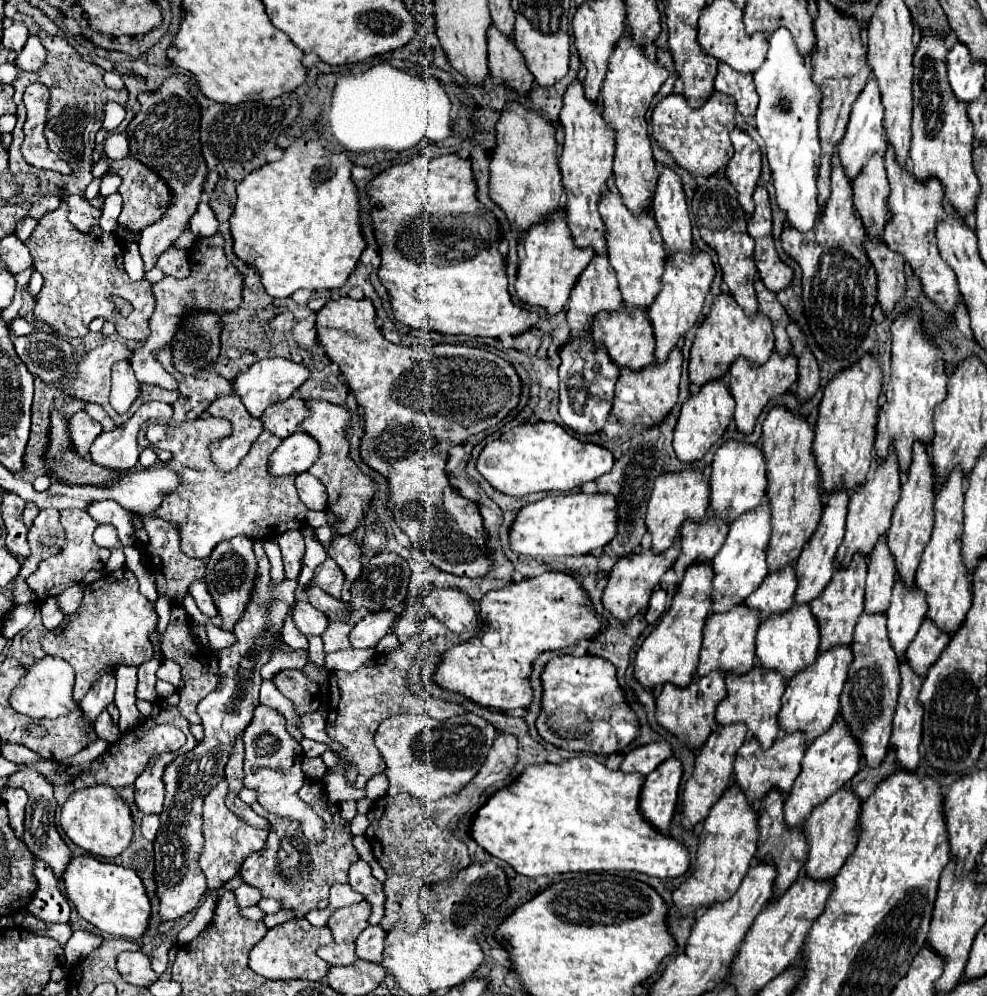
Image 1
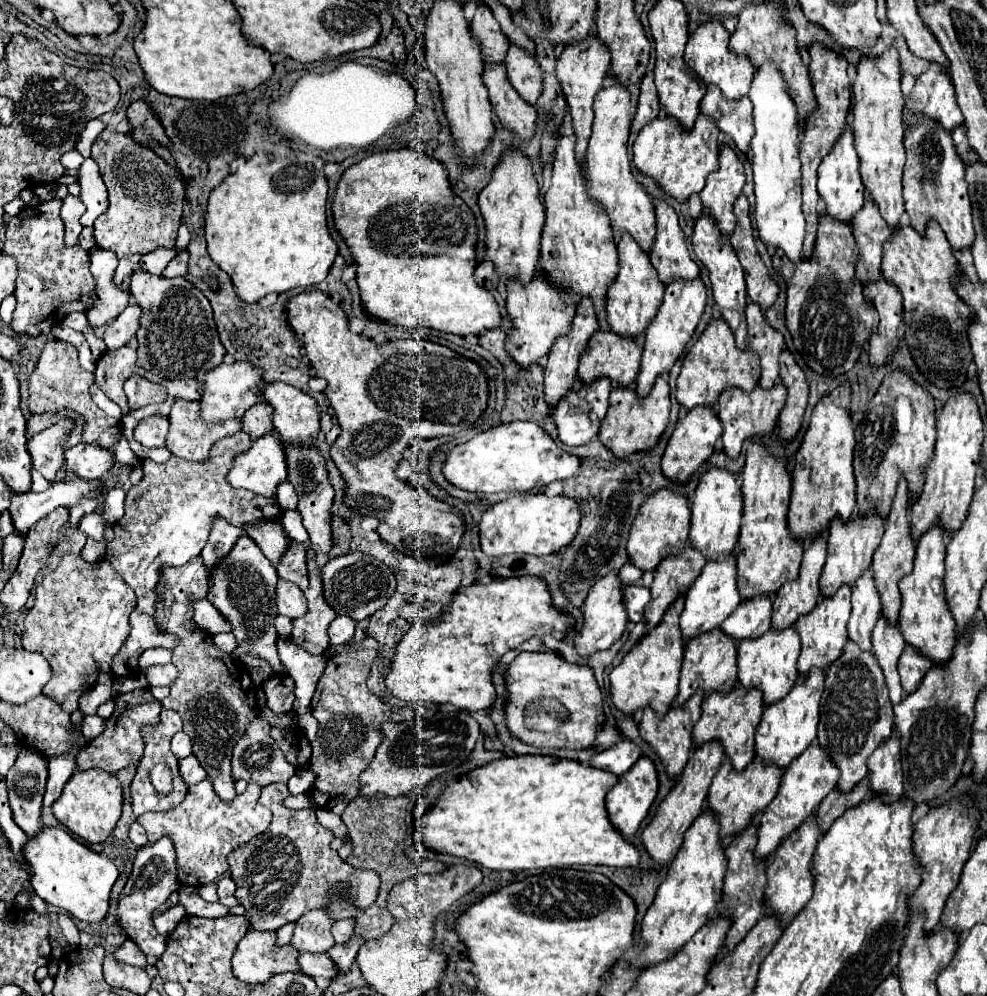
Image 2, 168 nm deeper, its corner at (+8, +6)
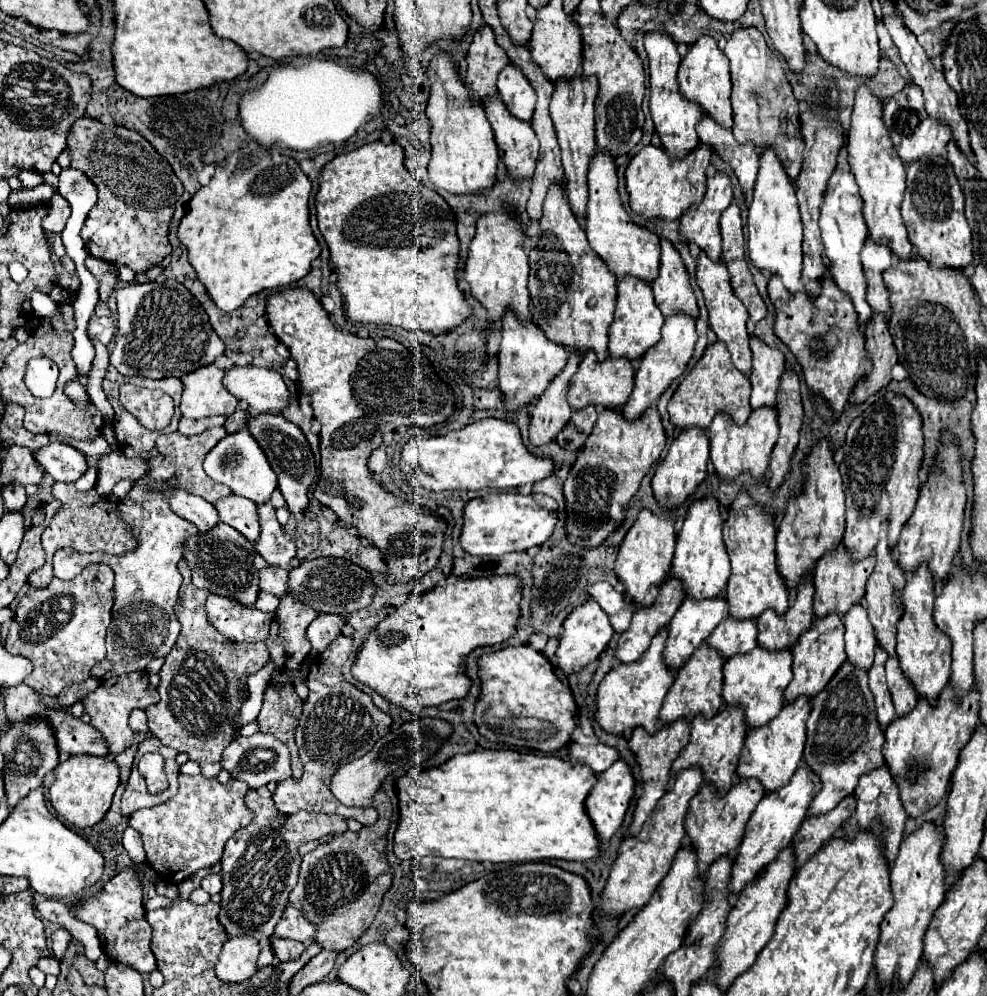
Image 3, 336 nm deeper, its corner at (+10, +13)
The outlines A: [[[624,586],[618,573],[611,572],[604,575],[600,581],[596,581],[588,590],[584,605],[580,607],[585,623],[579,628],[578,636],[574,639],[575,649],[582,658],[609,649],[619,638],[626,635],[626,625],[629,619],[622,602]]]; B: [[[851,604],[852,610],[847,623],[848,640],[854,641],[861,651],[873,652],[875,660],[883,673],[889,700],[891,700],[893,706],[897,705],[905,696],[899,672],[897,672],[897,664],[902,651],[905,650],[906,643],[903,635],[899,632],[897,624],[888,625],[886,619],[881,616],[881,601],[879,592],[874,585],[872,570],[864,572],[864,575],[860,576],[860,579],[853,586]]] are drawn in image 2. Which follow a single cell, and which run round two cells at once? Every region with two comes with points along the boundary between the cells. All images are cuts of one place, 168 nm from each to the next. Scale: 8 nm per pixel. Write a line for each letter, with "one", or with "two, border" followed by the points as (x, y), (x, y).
A: one
B: two, border (880, 615), (871, 631), (872, 651)

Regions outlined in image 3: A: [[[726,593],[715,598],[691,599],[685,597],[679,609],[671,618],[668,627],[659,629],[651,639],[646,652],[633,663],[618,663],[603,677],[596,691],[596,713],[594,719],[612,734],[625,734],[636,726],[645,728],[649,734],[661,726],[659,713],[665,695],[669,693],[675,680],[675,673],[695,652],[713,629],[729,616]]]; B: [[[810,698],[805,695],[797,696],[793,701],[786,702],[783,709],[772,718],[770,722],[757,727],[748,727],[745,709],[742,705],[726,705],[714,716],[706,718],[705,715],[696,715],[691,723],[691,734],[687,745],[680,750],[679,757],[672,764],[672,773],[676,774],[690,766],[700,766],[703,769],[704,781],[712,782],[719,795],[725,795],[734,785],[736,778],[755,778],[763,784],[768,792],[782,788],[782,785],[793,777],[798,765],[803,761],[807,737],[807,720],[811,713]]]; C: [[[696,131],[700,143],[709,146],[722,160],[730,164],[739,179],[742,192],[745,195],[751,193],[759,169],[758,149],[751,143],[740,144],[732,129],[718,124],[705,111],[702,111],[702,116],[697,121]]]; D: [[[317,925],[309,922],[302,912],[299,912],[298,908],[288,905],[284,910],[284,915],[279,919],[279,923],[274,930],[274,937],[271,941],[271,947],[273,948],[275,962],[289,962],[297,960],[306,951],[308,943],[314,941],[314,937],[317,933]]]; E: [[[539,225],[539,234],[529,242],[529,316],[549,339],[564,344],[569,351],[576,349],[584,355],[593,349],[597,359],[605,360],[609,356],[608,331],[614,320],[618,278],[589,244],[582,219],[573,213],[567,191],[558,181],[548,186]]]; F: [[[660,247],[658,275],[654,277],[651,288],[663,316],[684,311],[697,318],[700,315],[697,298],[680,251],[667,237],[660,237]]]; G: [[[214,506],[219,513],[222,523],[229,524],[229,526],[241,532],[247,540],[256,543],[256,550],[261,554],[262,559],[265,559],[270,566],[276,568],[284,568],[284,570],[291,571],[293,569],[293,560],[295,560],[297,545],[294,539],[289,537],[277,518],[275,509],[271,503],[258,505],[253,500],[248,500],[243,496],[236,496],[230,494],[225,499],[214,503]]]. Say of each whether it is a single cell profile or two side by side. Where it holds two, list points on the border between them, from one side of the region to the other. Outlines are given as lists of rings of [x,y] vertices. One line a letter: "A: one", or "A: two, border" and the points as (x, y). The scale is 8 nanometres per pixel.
A: two, border (668, 627), (668, 636), (662, 656), (675, 670)
B: two, border (748, 727), (736, 765), (736, 777)
C: one
D: two, border (276, 937), (284, 937), (306, 944)
E: one
F: one
G: two, border (258, 505), (260, 534), (256, 543)

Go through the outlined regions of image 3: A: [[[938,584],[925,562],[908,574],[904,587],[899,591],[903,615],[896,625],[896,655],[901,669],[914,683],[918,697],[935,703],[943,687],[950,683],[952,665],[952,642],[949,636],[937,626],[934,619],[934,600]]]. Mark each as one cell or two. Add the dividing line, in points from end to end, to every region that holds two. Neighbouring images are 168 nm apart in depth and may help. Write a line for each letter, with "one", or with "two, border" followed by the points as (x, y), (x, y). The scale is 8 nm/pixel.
A: one

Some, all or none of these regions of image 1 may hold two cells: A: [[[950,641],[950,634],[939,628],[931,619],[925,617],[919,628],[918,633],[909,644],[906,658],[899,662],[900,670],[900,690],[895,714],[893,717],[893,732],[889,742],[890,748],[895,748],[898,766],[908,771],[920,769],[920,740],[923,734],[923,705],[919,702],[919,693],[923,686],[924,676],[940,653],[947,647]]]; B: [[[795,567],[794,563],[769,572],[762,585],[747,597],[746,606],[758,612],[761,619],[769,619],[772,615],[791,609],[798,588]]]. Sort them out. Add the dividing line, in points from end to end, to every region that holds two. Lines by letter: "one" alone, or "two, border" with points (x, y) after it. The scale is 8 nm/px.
A: two, border (906, 657), (907, 663), (923, 676)
B: one

